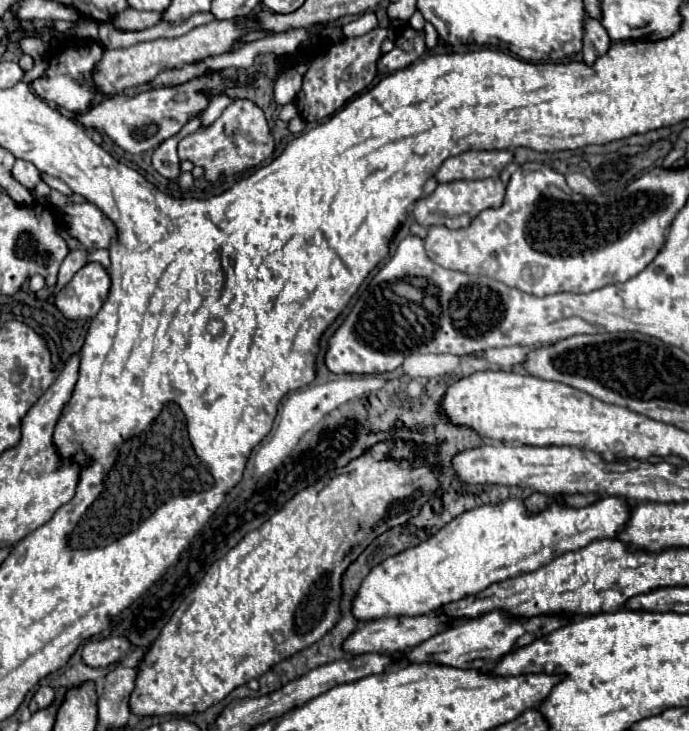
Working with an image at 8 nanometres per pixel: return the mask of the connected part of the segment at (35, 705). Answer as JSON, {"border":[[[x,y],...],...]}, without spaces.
{"border":[[[41,685],[41,687],[37,689],[37,693],[33,695],[33,699],[31,699],[31,703],[29,703],[29,709],[31,709],[31,711],[45,709],[45,707],[51,705],[51,701],[53,701],[53,689],[51,689],[49,685]]]}

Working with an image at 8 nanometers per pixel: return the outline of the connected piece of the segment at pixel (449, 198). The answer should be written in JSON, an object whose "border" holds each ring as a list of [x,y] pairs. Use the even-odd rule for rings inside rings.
{"border":[[[479,179],[479,181],[455,181],[455,183],[445,183],[437,185],[435,193],[431,197],[423,197],[415,203],[413,215],[415,221],[423,227],[433,227],[433,225],[443,225],[449,229],[461,229],[469,227],[473,219],[485,211],[485,209],[497,209],[503,205],[505,199],[505,185],[501,179]]]}

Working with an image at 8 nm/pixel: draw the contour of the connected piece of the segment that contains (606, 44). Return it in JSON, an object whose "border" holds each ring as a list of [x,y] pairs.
{"border":[[[589,19],[585,21],[585,37],[583,37],[583,61],[587,65],[593,65],[601,55],[605,55],[611,47],[611,39],[605,31],[605,27],[595,21]]]}

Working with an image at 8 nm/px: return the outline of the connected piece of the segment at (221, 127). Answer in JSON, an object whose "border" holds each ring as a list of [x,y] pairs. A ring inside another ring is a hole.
{"border":[[[241,99],[231,103],[211,127],[207,129],[201,127],[195,135],[183,139],[179,143],[179,157],[181,161],[191,161],[193,165],[203,167],[205,179],[213,183],[221,175],[237,175],[247,169],[259,167],[265,159],[273,155],[273,149],[275,149],[275,141],[263,111],[255,103]]]}

